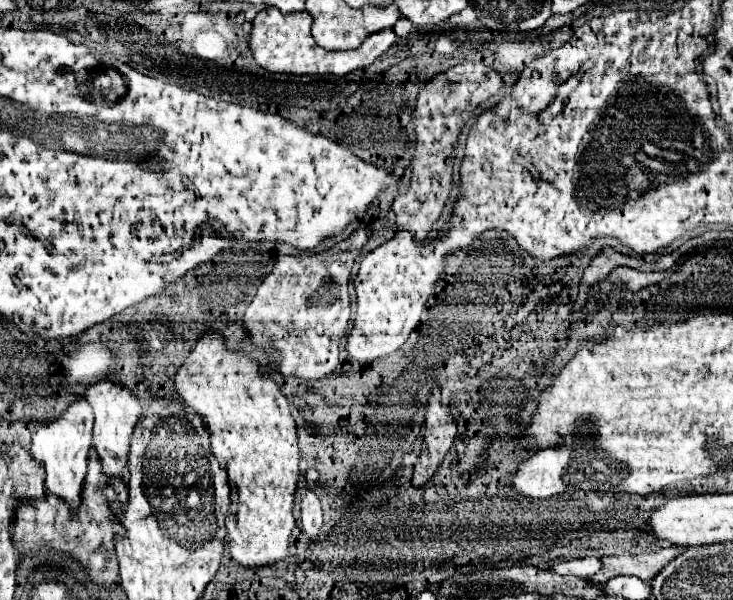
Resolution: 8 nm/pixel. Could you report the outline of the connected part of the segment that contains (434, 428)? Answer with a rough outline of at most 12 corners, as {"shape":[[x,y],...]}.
{"shape":[[440,385],[426,403],[414,487],[432,483],[452,447],[456,423]]}

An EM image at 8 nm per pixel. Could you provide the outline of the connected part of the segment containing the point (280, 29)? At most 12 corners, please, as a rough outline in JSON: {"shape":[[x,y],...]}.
{"shape":[[262,9],[252,23],[256,63],[280,74],[342,77],[368,67],[398,39],[370,35],[326,51],[306,11]]}

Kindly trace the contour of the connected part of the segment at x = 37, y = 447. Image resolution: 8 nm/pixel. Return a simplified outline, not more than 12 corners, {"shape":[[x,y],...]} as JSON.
{"shape":[[90,403],[40,421],[32,457],[48,493],[80,505],[92,447]]}

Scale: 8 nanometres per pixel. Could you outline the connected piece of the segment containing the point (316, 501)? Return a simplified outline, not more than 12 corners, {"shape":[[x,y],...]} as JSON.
{"shape":[[314,491],[302,497],[302,529],[310,539],[322,527],[322,503]]}

